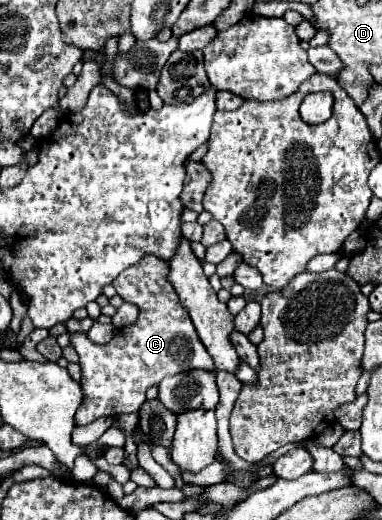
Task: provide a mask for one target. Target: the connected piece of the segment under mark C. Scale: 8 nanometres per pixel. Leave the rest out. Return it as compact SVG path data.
M145 256L141 264L123 270L115 278L113 286L117 294L139 308L139 318L135 324L117 330L109 344L95 344L87 334L71 334L71 346L79 354L81 388L85 396L79 406L79 414L75 414L77 426L89 424L101 416L137 412L145 402L147 388L159 384L165 376L193 368L213 372L213 360L203 348L185 306L175 294L175 288L167 282L167 274L167 262L155 256Z

